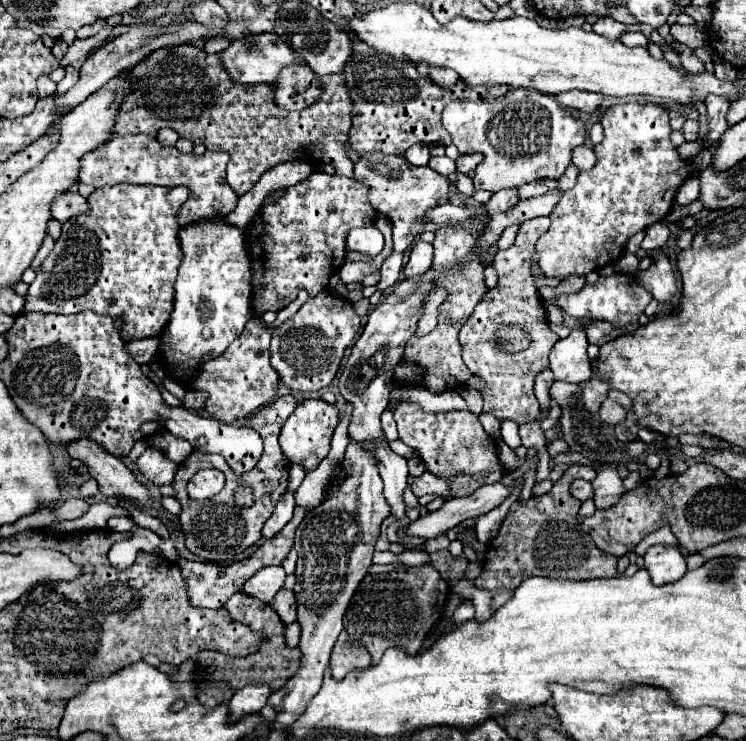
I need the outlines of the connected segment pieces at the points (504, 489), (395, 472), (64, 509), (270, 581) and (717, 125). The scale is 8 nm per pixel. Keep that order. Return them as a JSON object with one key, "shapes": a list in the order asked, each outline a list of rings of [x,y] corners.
{"shapes":[[[[500,481],[492,485],[482,485],[472,495],[450,499],[438,511],[416,519],[414,523],[408,525],[406,533],[422,539],[432,539],[440,533],[446,533],[448,529],[456,527],[466,519],[472,519],[476,515],[488,513],[490,509],[498,507],[506,497],[512,495],[514,489],[516,489],[516,481],[512,481],[510,485],[504,485]]],[[[386,439],[382,445],[376,447],[378,459],[380,459],[380,477],[384,481],[384,497],[392,509],[390,517],[394,521],[402,521],[406,515],[406,505],[404,505],[404,489],[406,489],[406,479],[408,479],[408,465],[404,457],[398,457],[388,445]]],[[[68,499],[64,501],[60,507],[56,507],[56,513],[60,517],[60,521],[64,519],[78,519],[88,511],[88,501],[86,499]]],[[[264,567],[262,571],[258,571],[254,577],[250,577],[244,585],[244,593],[250,597],[256,597],[264,603],[270,603],[274,599],[274,595],[282,589],[282,583],[286,579],[284,569],[278,567]]],[[[708,95],[706,97],[706,107],[708,107],[708,123],[710,123],[710,129],[708,129],[708,135],[706,135],[708,141],[704,143],[704,147],[708,147],[710,143],[718,141],[720,135],[728,129],[726,113],[728,113],[730,103],[726,101],[724,95]]]]}

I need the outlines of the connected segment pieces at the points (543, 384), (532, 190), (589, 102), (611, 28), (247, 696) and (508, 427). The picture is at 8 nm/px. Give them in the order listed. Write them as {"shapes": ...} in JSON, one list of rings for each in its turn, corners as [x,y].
{"shapes":[[[[542,369],[542,371],[536,375],[534,393],[536,393],[538,401],[540,401],[540,407],[550,409],[550,395],[548,395],[548,389],[550,389],[552,383],[554,383],[554,377],[552,377],[552,371],[550,371],[550,369]]],[[[534,181],[534,183],[526,183],[522,187],[516,187],[516,193],[518,193],[518,199],[530,199],[530,197],[538,197],[538,195],[544,195],[552,189],[556,189],[558,183],[556,181]]],[[[566,91],[556,95],[558,103],[568,109],[578,109],[578,111],[596,111],[602,107],[602,95],[600,93],[590,93],[590,91]]],[[[602,17],[600,21],[594,23],[594,31],[596,31],[598,35],[604,35],[606,39],[608,39],[608,37],[610,37],[610,39],[620,39],[622,33],[626,31],[626,25],[620,23],[620,21],[616,21],[616,19],[612,19],[612,17]]],[[[248,683],[246,687],[238,689],[230,699],[230,713],[232,719],[240,719],[248,713],[260,711],[270,697],[270,685],[266,683]]],[[[504,419],[502,421],[502,439],[504,439],[504,443],[510,449],[518,449],[522,445],[520,435],[518,435],[518,425],[516,423],[510,423],[508,419]]]]}

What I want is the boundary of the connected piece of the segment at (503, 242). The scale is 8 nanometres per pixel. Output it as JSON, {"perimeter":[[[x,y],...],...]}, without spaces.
{"perimeter":[[[512,225],[505,229],[498,241],[499,250],[506,250],[514,244],[518,230],[518,225]]]}

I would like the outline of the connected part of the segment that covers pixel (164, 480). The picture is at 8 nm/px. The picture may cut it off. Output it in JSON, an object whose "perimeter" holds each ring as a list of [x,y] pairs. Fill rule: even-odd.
{"perimeter":[[[146,449],[138,457],[138,469],[148,477],[148,481],[162,487],[162,485],[174,483],[178,465],[174,461],[170,461],[160,449]]]}

